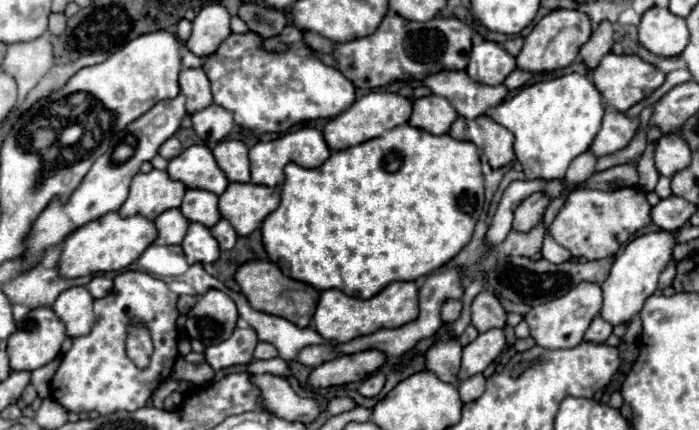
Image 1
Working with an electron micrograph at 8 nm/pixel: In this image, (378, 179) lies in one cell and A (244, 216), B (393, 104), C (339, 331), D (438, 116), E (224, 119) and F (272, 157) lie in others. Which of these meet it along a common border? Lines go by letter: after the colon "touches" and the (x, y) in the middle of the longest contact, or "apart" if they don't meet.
A: touches (273, 210)
B: touches (369, 139)
C: touches (366, 298)
D: touches (426, 130)
E: apart
F: touches (301, 166)

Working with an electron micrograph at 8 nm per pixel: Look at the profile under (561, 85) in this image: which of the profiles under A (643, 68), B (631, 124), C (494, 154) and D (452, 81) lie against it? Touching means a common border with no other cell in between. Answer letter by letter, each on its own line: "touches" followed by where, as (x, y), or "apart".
A: touches (597, 89)
B: touches (597, 132)
C: touches (507, 130)
D: touches (499, 103)

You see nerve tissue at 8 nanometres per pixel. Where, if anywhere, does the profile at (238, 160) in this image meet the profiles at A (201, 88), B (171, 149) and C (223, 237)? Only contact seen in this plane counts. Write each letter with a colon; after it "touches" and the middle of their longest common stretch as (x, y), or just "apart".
A: apart
B: apart
C: apart

